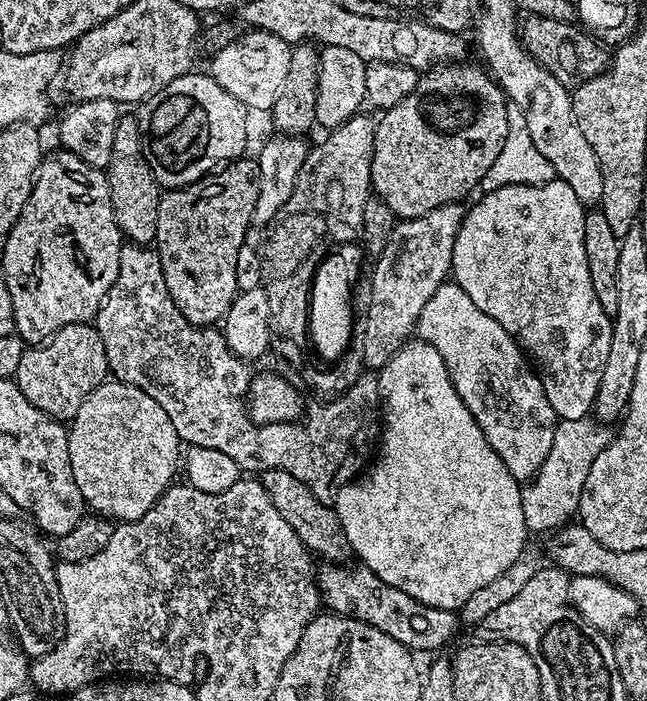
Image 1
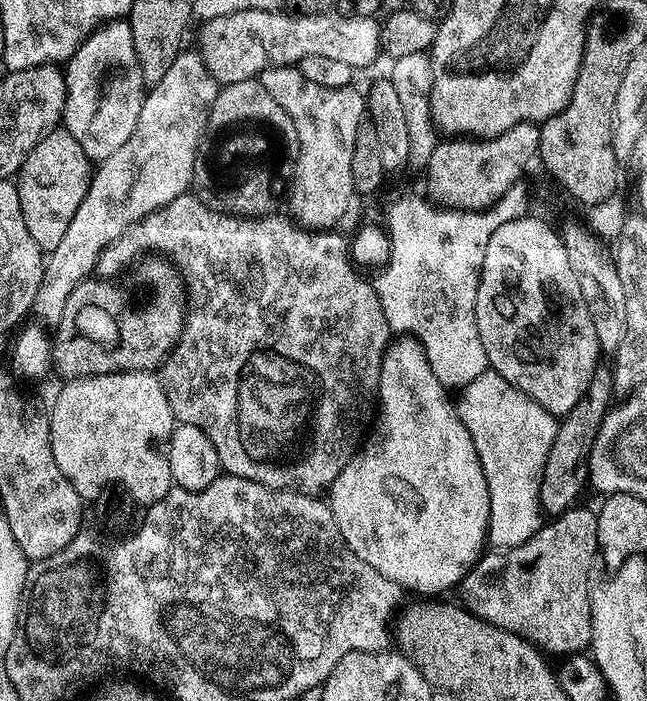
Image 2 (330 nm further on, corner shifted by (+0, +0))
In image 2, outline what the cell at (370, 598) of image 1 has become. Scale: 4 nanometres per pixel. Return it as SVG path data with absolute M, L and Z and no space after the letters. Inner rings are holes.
M580 507L567 508L561 516L551 517L541 523L539 530L522 542L522 546L492 550L481 555L471 570L460 579L458 593L464 599L461 600L463 607L488 624L497 624L499 628L524 635L545 653L583 653L592 642L592 589L588 575L592 572L592 563L598 557L600 543L596 512Z

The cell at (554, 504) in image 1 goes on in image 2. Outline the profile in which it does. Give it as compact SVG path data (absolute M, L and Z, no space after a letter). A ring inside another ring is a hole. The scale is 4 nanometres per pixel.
M492 367L478 374L478 377L459 391L456 413L460 415L462 426L470 430L472 441L480 451L480 461L484 463L484 473L488 479L490 518L487 543L496 550L522 546L522 542L530 539L542 523L540 510L542 469L546 466L546 458L550 458L550 446L554 446L554 434L558 434L560 420L542 406L538 406L538 402L534 402L528 395L522 394L512 383L506 382L506 378Z

